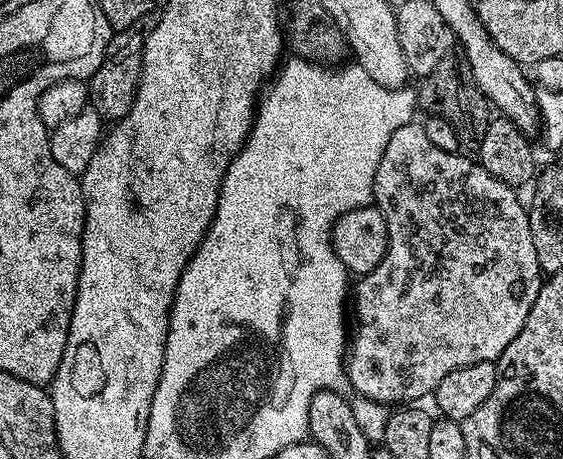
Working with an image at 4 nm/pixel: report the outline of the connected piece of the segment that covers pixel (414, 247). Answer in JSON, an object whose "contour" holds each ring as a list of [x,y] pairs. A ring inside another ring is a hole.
{"contour":[[[412,122],[401,126],[401,130],[393,133],[393,138],[389,138],[389,146],[385,146],[385,154],[381,154],[381,162],[377,165],[377,174],[373,178],[373,204],[374,207],[381,210],[381,214],[385,218],[385,226],[389,230],[389,246],[385,258],[381,258],[381,262],[373,270],[369,270],[363,276],[358,277],[353,284],[353,308],[355,304],[355,324],[353,320],[353,331],[349,336],[349,347],[345,357],[345,376],[353,387],[359,391],[358,395],[365,400],[372,400],[384,406],[407,406],[412,402],[419,402],[422,396],[430,397],[434,393],[435,388],[441,382],[441,378],[445,378],[445,374],[453,374],[453,370],[457,370],[461,366],[469,366],[473,362],[495,362],[498,361],[499,355],[505,350],[505,346],[509,346],[509,342],[513,342],[513,338],[517,338],[517,334],[521,334],[521,330],[525,326],[525,318],[529,318],[529,310],[533,310],[533,302],[537,302],[539,291],[545,279],[545,273],[541,270],[541,266],[537,262],[537,246],[533,246],[533,230],[529,230],[529,218],[527,217],[527,208],[519,201],[519,196],[512,185],[501,182],[497,178],[493,178],[493,174],[489,174],[489,170],[485,170],[479,165],[478,159],[472,158],[470,155],[464,154],[462,151],[450,152],[449,150],[441,150],[438,146],[433,146],[433,142],[429,142],[429,134],[425,134],[422,123]]]}

